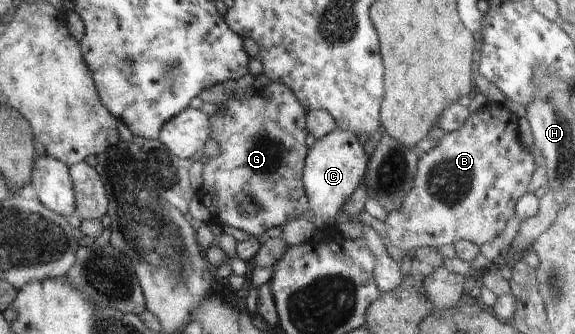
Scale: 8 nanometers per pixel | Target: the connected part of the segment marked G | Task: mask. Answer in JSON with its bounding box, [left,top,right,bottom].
[197,82,310,236]

